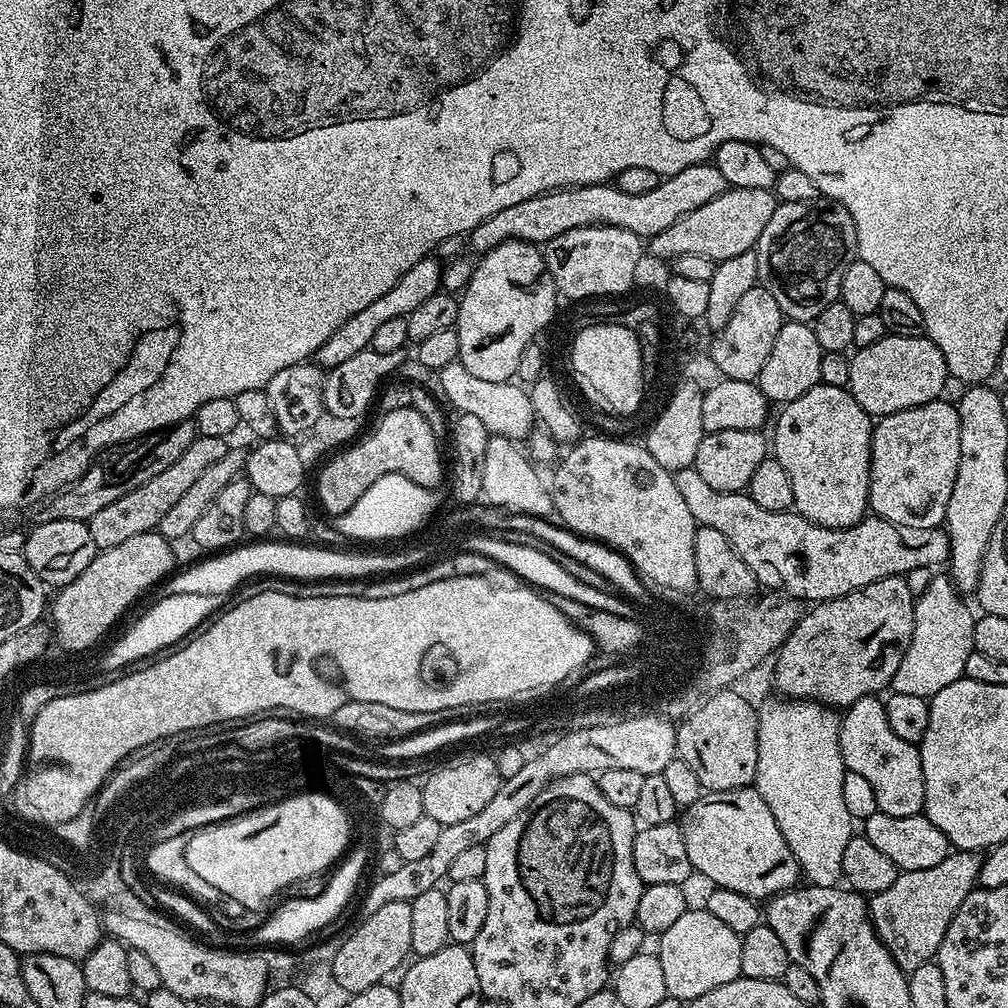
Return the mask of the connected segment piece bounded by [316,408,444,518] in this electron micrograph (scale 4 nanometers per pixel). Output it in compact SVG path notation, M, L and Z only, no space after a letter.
M413 408L390 410L380 418L368 433L365 431L359 439L337 451L324 464L329 463L316 480L316 496L321 506L329 512L329 517L346 514L383 475L405 475L418 486L435 490L441 487L439 484L444 480L444 464L440 461L442 444L434 438L430 422L426 422L426 418L422 418L422 414Z

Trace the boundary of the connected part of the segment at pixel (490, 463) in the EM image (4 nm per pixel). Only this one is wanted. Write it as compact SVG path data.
M489 435L486 442L486 460L482 469L482 500L485 505L510 512L521 512L527 516L553 515L552 493L549 485L540 481L537 465L515 440L505 436Z

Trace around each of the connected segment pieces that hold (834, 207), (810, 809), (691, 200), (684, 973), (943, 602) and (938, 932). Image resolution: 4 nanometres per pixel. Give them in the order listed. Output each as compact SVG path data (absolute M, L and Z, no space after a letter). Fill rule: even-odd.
M835 202L777 203L754 251L758 258L758 281L774 294L785 317L811 322L826 306L840 299L842 274L846 274L846 266L858 256L856 223L848 211Z
M775 700L769 701L759 709L758 715L758 770L754 787L758 794L762 794L762 802L770 806L770 814L774 814L774 822L778 822L778 830L782 830L782 838L786 838L786 846L794 854L794 858L800 864L803 879L808 884L817 884L827 888L835 888L841 883L844 871L842 870L842 854L846 851L846 842L850 842L854 835L854 821L850 810L846 810L846 801L842 799L842 778L845 774L844 759L840 753L840 716L837 709L830 708L826 704L819 704L813 700Z
M712 162L686 166L686 170L678 170L678 174L665 176L658 186L654 186L654 190L649 190L646 194L623 193L612 182L587 184L581 188L555 188L553 192L543 192L534 198L526 198L526 202L506 206L506 210L498 210L498 214L486 218L478 227L467 233L466 240L472 243L476 254L483 254L494 250L494 246L507 240L521 240L527 244L543 246L549 244L554 238L558 238L558 234L566 234L566 230L589 228L595 224L618 226L622 230L630 230L635 236L651 238L662 234L662 230L666 230L666 226L674 226L674 222L678 222L678 218L682 218L682 214L690 214L690 210L698 210L698 206L706 206L706 202L710 202L710 198L718 198L718 194L722 194L727 188L729 185L726 178L722 178L722 170L718 170L715 163Z
M693 907L684 912L670 930L659 933L663 977L666 980L668 995L678 1001L687 1002L694 998L702 998L702 994L710 994L710 990L718 990L718 986L726 986L726 982L740 979L742 966L741 933L730 930L714 918L703 907Z
M933 575L925 593L914 602L914 630L910 646L907 647L902 663L895 671L890 685L891 691L931 699L939 690L963 677L966 659L975 651L973 646L975 613L966 606L963 601L965 599L956 591L951 577L943 575Z
M949 851L942 862L929 866L927 870L900 872L893 884L868 900L872 925L886 950L890 950L906 974L935 957L954 914L958 914L958 906L962 906L962 902L966 902L968 895L977 887L980 861L981 857L975 852Z

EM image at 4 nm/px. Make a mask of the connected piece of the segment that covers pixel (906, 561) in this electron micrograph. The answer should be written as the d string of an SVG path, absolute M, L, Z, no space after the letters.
M696 467L678 469L675 472L678 494L686 501L690 514L694 514L697 525L710 530L719 530L725 536L726 542L734 546L734 550L750 566L756 575L757 585L763 586L776 594L783 594L788 598L795 598L800 602L819 602L833 600L839 596L850 594L862 586L870 586L870 582L878 582L878 578L890 578L915 570L919 567L935 569L938 564L943 565L948 558L948 533L940 528L911 528L898 526L894 522L886 522L875 514L865 515L854 526L849 528L827 528L810 522L795 510L775 512L758 506L754 498L750 498L747 491L723 492L713 490L706 482L702 482L702 474L698 474Z

